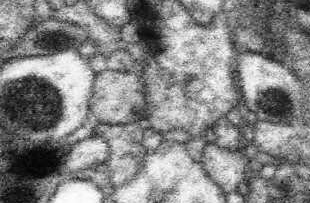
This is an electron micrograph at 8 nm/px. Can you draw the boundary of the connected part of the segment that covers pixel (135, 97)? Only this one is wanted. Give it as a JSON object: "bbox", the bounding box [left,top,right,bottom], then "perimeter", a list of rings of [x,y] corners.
{"bbox":[90,68,147,124],"perimeter":[[[106,68],[96,75],[90,99],[90,113],[100,123],[125,124],[138,122],[147,117],[147,100],[144,82],[136,71],[112,71]]]}

